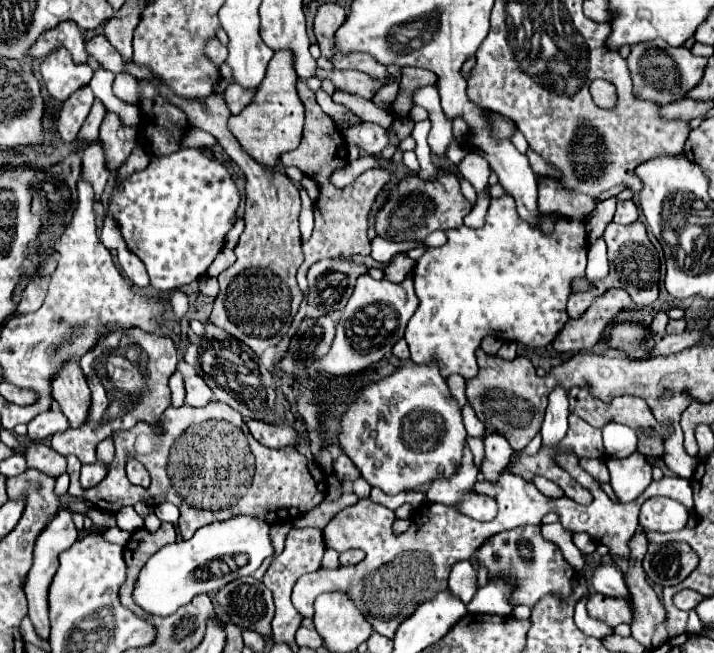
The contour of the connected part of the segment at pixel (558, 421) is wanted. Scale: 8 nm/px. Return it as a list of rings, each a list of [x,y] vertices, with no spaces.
[[[557,387],[549,395],[549,407],[545,411],[545,419],[541,425],[541,439],[545,447],[557,447],[567,433],[567,415],[569,415],[567,391]]]

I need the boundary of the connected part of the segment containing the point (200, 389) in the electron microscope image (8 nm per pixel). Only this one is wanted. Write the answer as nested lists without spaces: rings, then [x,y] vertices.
[[[193,375],[185,379],[185,391],[187,391],[185,403],[191,407],[205,407],[213,395],[213,391],[207,387],[201,375]]]

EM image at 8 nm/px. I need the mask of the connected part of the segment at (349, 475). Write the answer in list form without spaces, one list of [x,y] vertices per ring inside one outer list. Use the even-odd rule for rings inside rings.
[[[341,453],[337,459],[335,459],[335,465],[333,465],[333,471],[339,479],[343,481],[355,481],[359,477],[359,471],[357,467],[351,463],[351,459],[347,459],[345,453]]]

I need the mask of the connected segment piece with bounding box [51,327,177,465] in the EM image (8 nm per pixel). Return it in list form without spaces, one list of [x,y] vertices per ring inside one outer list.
[[[139,327],[113,329],[103,335],[79,361],[87,385],[91,389],[91,405],[87,421],[79,429],[67,429],[55,433],[51,447],[63,457],[75,455],[81,463],[95,463],[99,441],[111,437],[115,431],[131,429],[139,421],[155,423],[159,415],[169,407],[171,391],[167,387],[169,377],[175,373],[177,355],[173,339],[155,333],[147,333]]]

